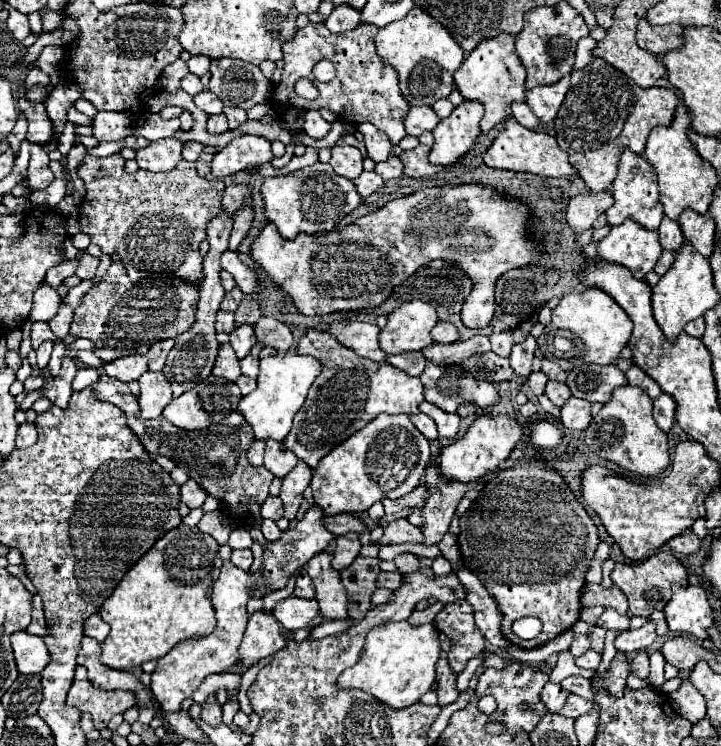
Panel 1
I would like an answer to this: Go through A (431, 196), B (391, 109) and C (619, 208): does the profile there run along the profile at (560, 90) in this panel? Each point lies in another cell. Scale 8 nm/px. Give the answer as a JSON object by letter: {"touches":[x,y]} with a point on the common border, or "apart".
{"A":"apart","B":"apart","C":"apart"}

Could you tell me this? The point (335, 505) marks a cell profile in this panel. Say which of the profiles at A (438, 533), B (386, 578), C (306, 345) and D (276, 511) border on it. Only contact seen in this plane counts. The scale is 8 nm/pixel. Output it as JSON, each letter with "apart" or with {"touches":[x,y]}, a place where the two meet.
{"A":{"touches":[423,474]},"B":"apart","C":{"touches":[357,431]},"D":"apart"}

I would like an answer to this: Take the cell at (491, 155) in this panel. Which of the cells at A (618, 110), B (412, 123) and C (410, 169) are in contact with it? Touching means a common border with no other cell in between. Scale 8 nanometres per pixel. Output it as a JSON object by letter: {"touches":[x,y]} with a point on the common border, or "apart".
{"A":{"touches":[568,155]},"B":"apart","C":"apart"}

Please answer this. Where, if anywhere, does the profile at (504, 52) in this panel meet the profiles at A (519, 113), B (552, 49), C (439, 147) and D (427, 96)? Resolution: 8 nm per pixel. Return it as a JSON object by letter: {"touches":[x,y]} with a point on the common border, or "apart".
{"A":{"touches":[513,102]},"B":{"touches":[521,63]},"C":{"touches":[482,108]},"D":{"touches":[457,68]}}

